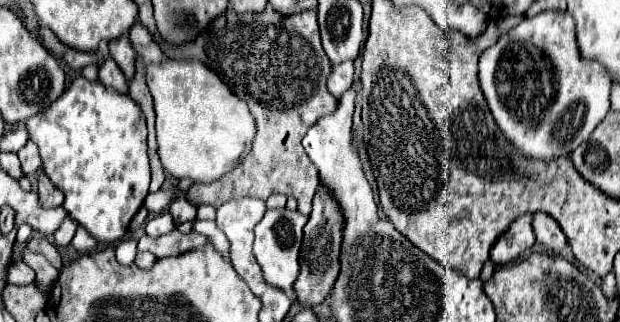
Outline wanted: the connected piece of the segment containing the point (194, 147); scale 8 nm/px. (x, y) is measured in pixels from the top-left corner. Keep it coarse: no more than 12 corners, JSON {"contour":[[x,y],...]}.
{"contour":[[198,59],[146,69],[164,171],[212,183],[250,153],[248,105]]}

